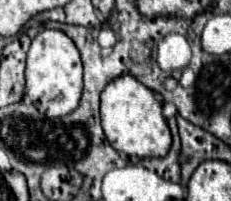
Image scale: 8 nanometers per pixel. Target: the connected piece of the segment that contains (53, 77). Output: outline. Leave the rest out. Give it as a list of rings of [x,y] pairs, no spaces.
[[[44,29],[32,39],[26,59],[26,93],[46,117],[62,117],[78,107],[82,95],[82,61],[74,41],[62,31]]]

